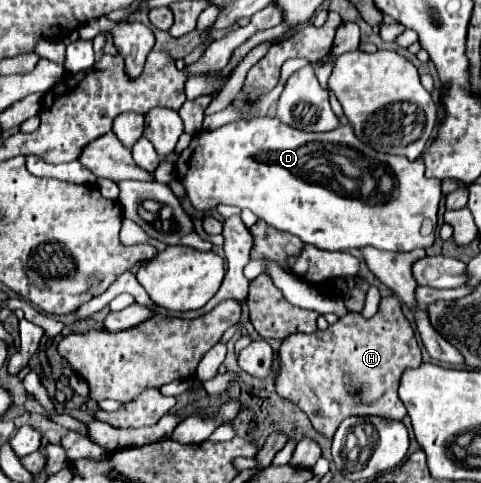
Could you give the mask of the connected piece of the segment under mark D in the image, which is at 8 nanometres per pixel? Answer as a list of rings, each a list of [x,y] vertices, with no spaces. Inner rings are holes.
[[[276,116],[252,118],[248,122],[238,120],[216,130],[202,130],[194,138],[192,148],[182,152],[176,162],[176,174],[196,210],[206,212],[218,204],[248,208],[266,224],[290,232],[302,242],[310,242],[322,250],[374,246],[378,250],[408,252],[432,246],[436,238],[440,180],[426,178],[424,170],[426,166],[422,158],[410,162],[402,156],[374,152],[354,136],[350,124],[338,126],[330,132],[304,132],[278,122]]]

